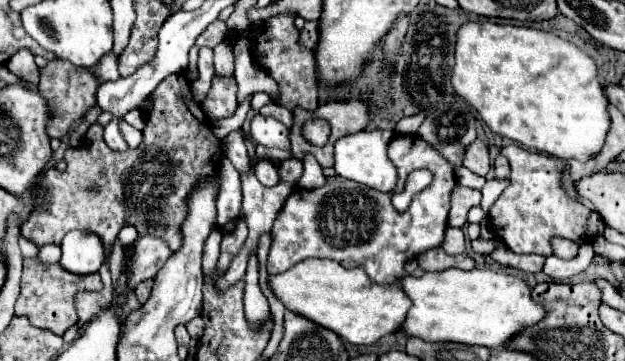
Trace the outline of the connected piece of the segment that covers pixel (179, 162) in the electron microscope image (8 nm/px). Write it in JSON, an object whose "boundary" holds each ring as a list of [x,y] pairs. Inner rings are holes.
{"boundary":[[[172,74],[166,76],[160,86],[148,96],[150,102],[150,112],[146,118],[146,126],[142,130],[142,144],[134,150],[128,148],[126,152],[114,152],[106,146],[102,138],[102,126],[92,124],[88,130],[88,136],[84,136],[84,142],[78,148],[68,148],[66,150],[66,170],[60,172],[56,168],[48,168],[42,176],[42,186],[36,188],[36,200],[32,214],[28,222],[22,226],[22,236],[30,242],[34,242],[38,248],[46,244],[60,244],[64,234],[70,230],[82,230],[82,232],[92,232],[96,234],[106,250],[106,258],[102,268],[98,270],[104,290],[96,293],[81,293],[76,295],[76,310],[78,310],[78,320],[80,322],[90,322],[94,314],[104,310],[112,302],[112,278],[110,278],[110,254],[112,254],[112,244],[122,230],[122,226],[130,224],[138,230],[140,236],[154,236],[160,238],[168,244],[170,250],[178,250],[180,244],[180,224],[186,216],[186,198],[196,186],[206,176],[212,176],[218,170],[218,164],[222,160],[222,140],[218,140],[212,132],[210,122],[206,120],[204,112],[200,106],[192,100],[190,94],[190,84],[186,82],[184,74]],[[92,184],[96,184],[100,190],[92,192]]]}

